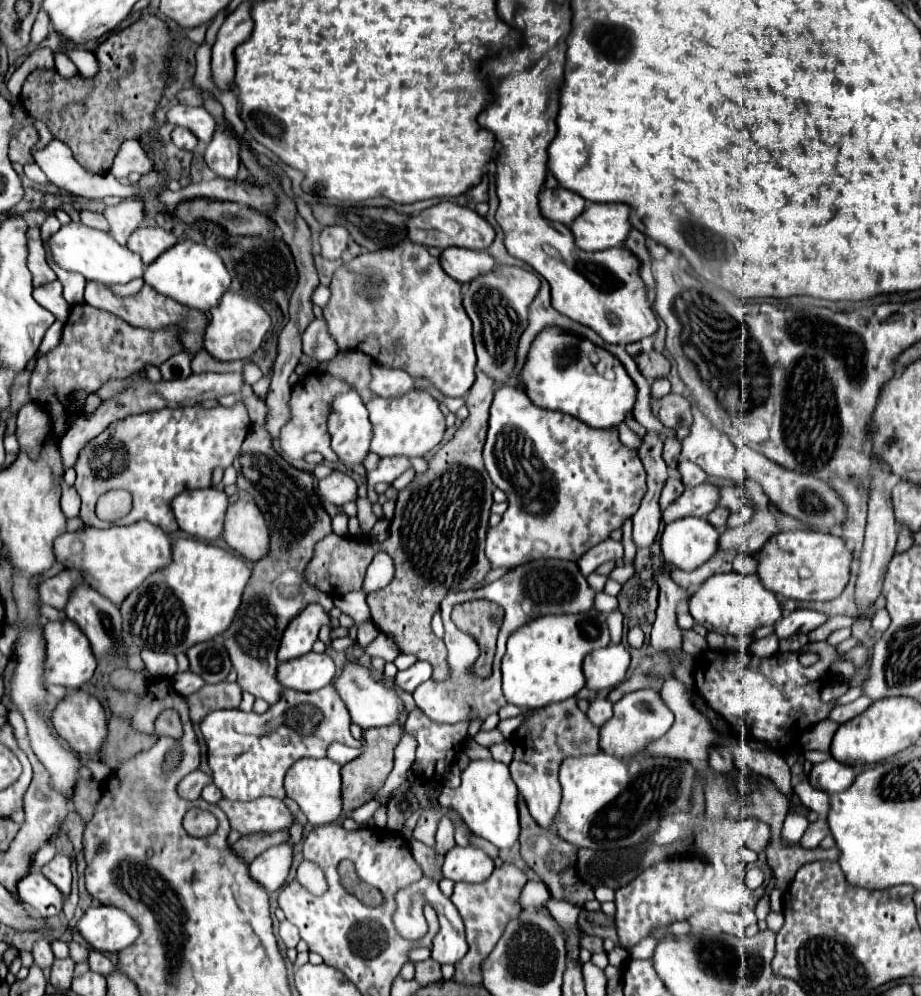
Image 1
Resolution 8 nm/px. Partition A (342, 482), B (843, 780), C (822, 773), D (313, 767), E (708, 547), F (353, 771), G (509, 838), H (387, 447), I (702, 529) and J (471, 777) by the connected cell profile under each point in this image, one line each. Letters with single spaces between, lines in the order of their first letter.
A
B C
D
E I
F
G J
H

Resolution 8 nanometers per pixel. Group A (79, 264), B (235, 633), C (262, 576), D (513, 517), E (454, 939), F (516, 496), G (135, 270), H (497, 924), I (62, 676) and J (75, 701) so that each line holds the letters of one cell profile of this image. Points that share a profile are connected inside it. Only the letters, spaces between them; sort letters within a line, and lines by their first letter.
A G
B C
D F
E
H
I
J

